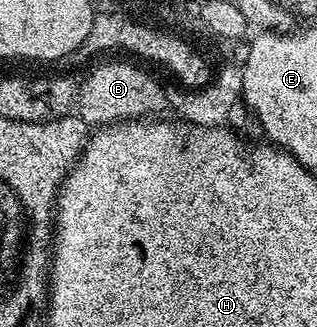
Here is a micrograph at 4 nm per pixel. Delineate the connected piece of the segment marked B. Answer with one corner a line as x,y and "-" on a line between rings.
100,63
85,77
84,84
79,84
74,111
89,125
107,125
156,117
167,107
164,87
150,72
132,63

